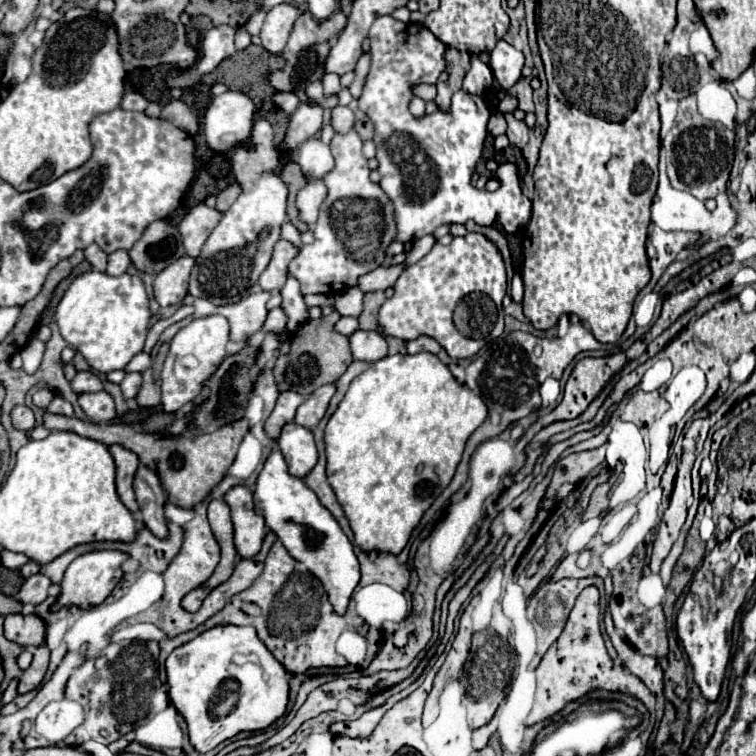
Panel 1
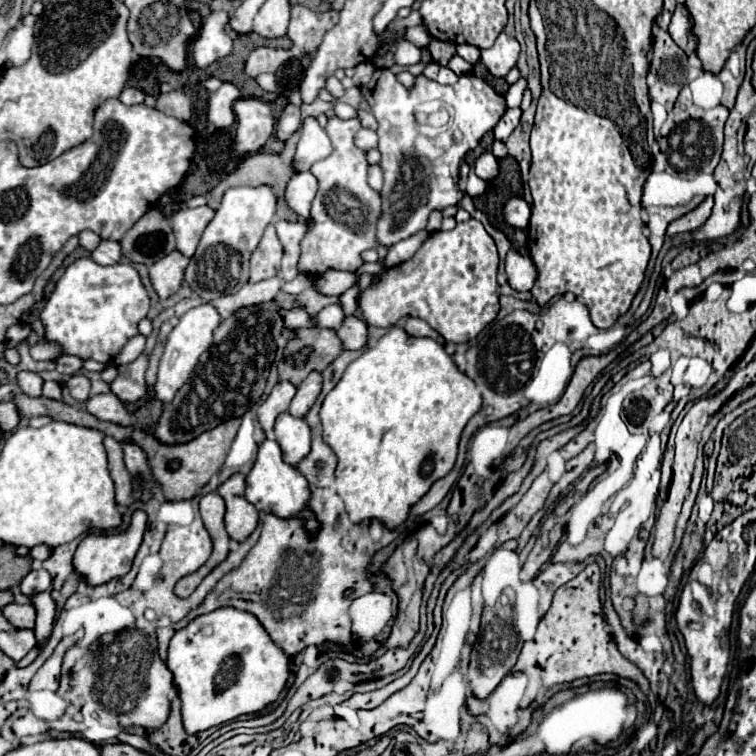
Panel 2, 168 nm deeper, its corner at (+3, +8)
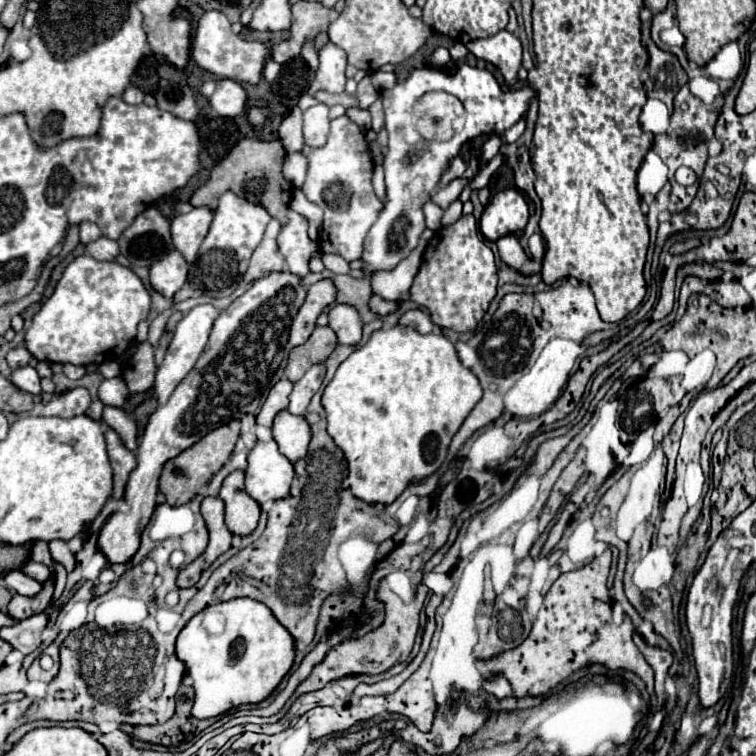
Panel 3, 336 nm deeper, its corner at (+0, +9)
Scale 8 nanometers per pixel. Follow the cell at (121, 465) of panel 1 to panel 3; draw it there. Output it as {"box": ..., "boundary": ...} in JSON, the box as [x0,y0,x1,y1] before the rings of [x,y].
{"box":[106,430,136,498],"boundary":[[[114,430],[106,432],[106,446],[108,446],[108,458],[114,470],[114,492],[112,498],[122,498],[126,480],[130,472],[136,468],[136,456],[122,444],[120,436]]]}

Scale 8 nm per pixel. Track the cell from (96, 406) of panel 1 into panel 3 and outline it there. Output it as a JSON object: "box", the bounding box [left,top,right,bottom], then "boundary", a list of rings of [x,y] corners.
{"box":[102,406,138,452],"boundary":[[[104,406],[102,420],[114,432],[118,432],[118,436],[122,438],[126,448],[130,448],[132,452],[138,448],[138,428],[136,428],[136,422],[122,408],[118,408],[118,406]]]}

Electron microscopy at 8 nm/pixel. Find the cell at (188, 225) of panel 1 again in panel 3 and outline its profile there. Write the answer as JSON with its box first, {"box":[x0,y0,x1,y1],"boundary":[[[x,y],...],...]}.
{"box":[172,206,212,264],"boundary":[[[206,206],[192,208],[188,214],[178,214],[172,220],[172,240],[174,248],[186,258],[188,264],[196,260],[198,248],[208,234],[212,222],[212,210]]]}

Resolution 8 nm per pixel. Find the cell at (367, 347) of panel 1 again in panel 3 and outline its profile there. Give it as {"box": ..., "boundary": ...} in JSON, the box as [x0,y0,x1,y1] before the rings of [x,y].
{"box":[328,304,364,346],"boundary":[[[336,304],[328,312],[328,316],[330,316],[330,328],[336,332],[340,344],[346,344],[346,346],[360,344],[364,322],[360,320],[360,314],[356,312],[356,308],[346,304]]]}

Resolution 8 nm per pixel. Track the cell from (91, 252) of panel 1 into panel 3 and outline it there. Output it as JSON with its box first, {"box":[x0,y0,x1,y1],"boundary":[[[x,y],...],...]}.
{"box":[80,222,102,244],"boundary":[[[82,222],[80,224],[80,242],[82,244],[90,244],[90,242],[98,240],[100,236],[102,236],[102,232],[94,222]]]}

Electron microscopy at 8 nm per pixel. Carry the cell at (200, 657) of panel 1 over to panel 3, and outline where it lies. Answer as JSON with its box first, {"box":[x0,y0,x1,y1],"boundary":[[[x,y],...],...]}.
{"box":[176,598,294,718],"boundary":[[[234,598],[206,606],[192,618],[178,634],[176,656],[186,664],[196,692],[192,716],[218,718],[240,704],[258,704],[278,688],[294,662],[294,638],[264,604]]]}

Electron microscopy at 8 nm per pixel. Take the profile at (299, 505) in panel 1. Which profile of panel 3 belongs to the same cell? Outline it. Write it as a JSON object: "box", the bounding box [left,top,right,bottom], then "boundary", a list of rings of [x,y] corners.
{"box":[246,442,294,506],"boundary":[[[258,442],[248,454],[246,470],[246,492],[264,506],[272,500],[282,500],[290,496],[290,484],[294,480],[292,462],[280,454],[278,444]]]}

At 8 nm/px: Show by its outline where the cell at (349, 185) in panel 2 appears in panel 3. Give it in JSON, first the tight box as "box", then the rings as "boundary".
{"box":[302,116,382,262],"boundary":[[[340,116],[330,122],[330,136],[322,148],[302,148],[310,160],[308,176],[302,186],[306,198],[324,210],[324,228],[320,236],[322,254],[338,254],[346,262],[362,256],[362,244],[382,210],[382,200],[372,188],[374,160],[364,136],[364,130]]]}

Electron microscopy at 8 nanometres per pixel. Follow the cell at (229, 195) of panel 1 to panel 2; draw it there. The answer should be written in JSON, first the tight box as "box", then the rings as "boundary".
{"box":[207,133,299,221],"boundary":[[[293,133],[287,141],[285,141],[285,147],[281,153],[251,153],[247,155],[229,175],[225,175],[217,187],[211,189],[209,193],[209,201],[207,205],[211,209],[217,209],[219,203],[221,203],[221,197],[223,193],[229,189],[229,187],[237,187],[237,185],[251,185],[251,187],[261,187],[261,185],[269,185],[277,197],[277,217],[279,219],[285,219],[285,221],[297,221],[297,213],[293,209],[289,209],[289,205],[285,203],[285,187],[287,187],[287,181],[295,175],[295,171],[291,169],[291,157],[295,155],[295,145],[299,141],[299,133]]]}

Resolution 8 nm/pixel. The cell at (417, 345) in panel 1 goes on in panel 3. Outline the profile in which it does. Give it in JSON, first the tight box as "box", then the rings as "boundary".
{"box":[400,310,434,334],"boundary":[[[410,310],[400,318],[402,326],[410,326],[420,334],[430,334],[434,330],[434,324],[430,322],[430,316],[422,310]]]}

